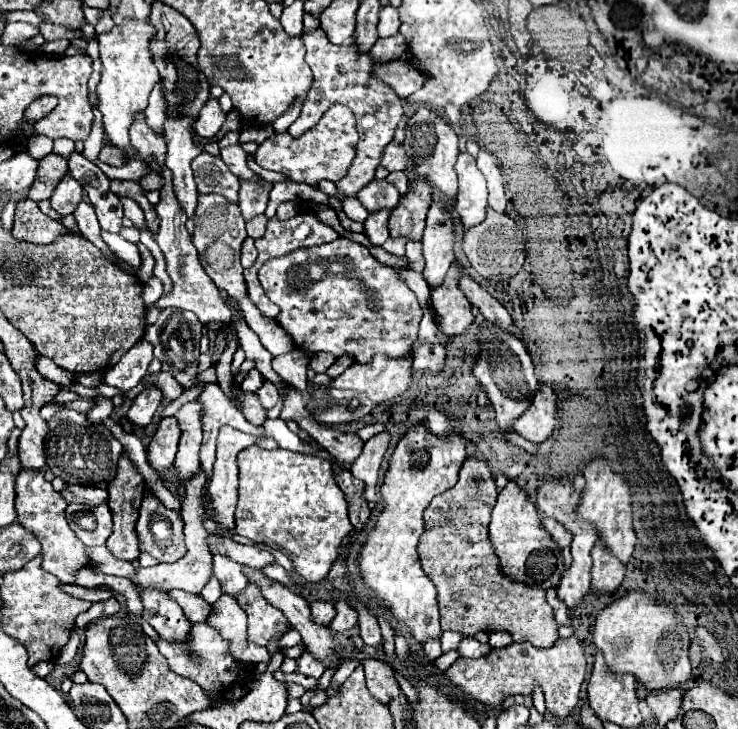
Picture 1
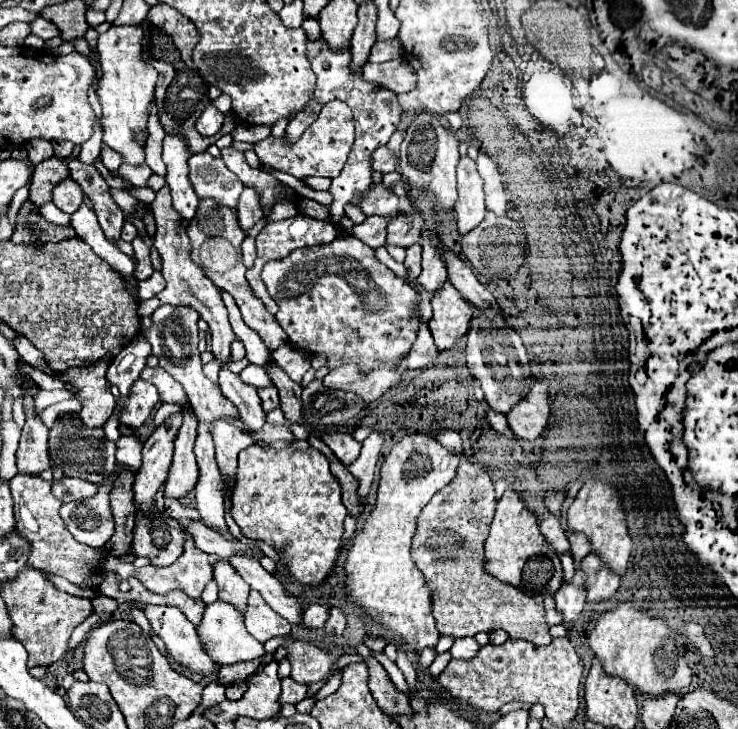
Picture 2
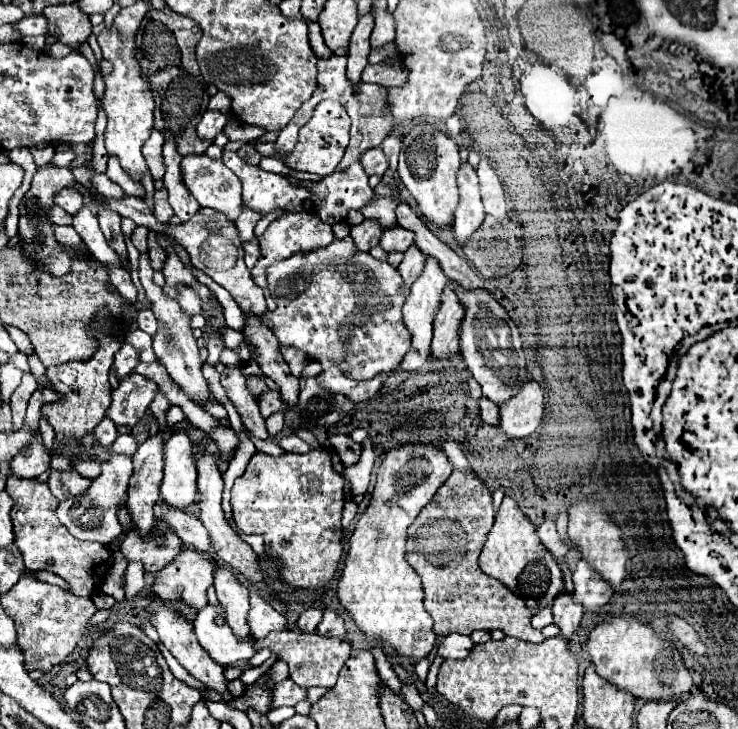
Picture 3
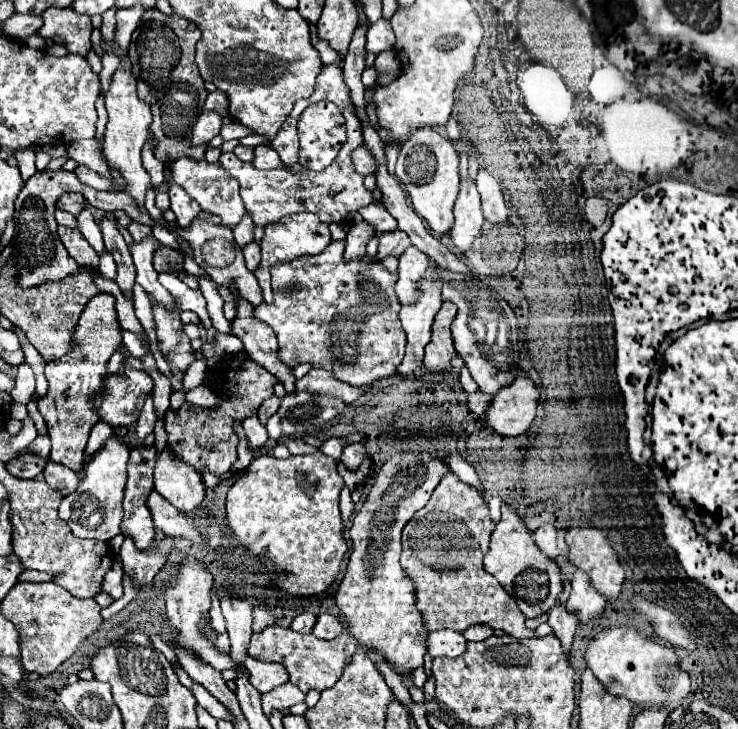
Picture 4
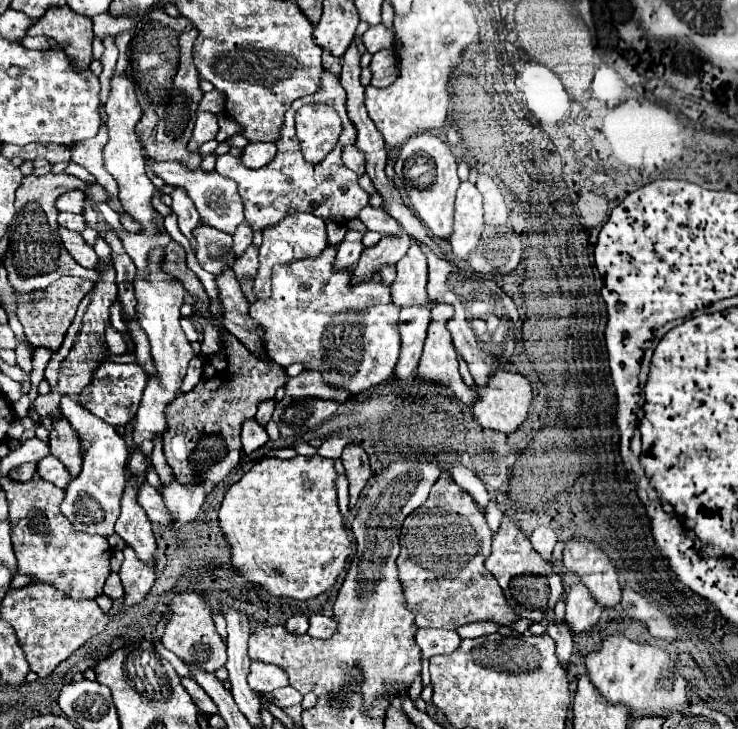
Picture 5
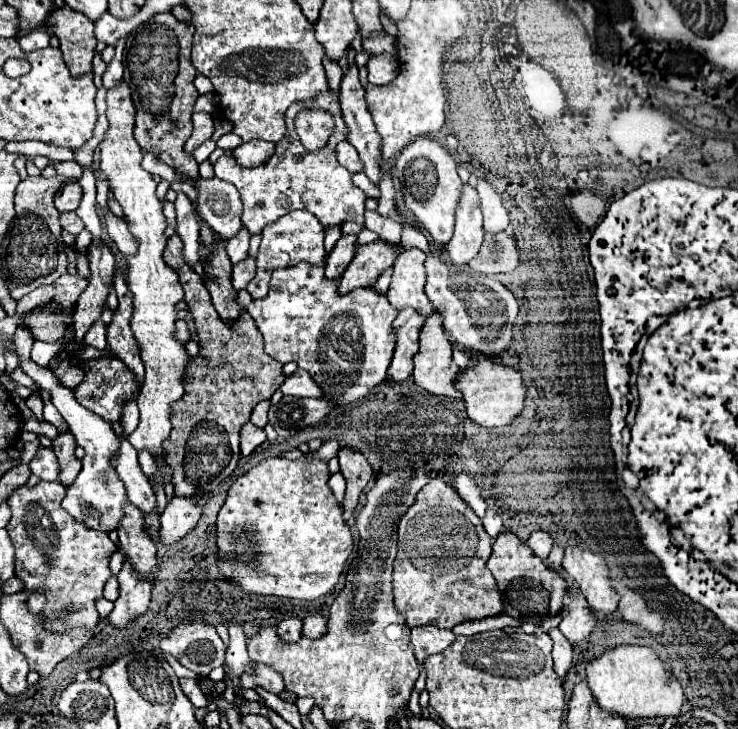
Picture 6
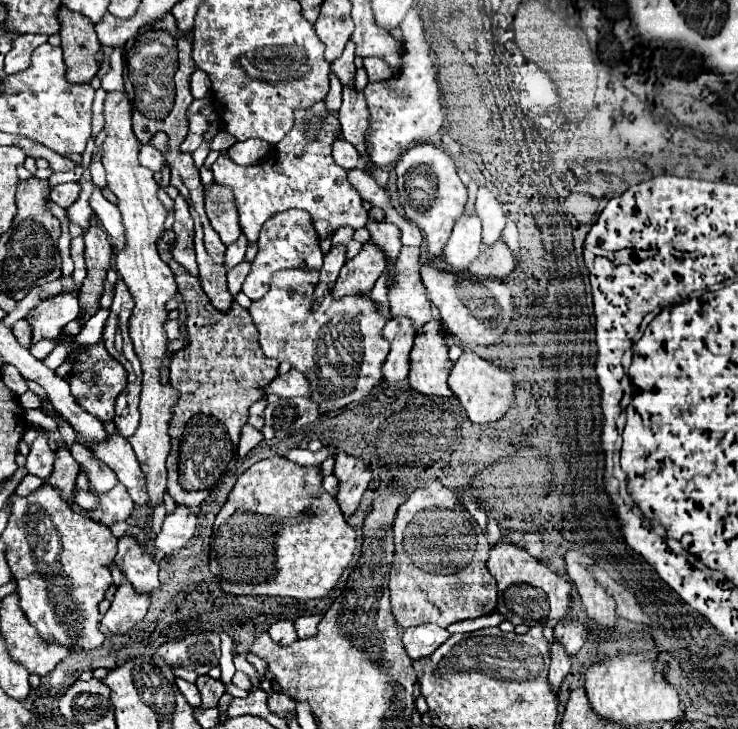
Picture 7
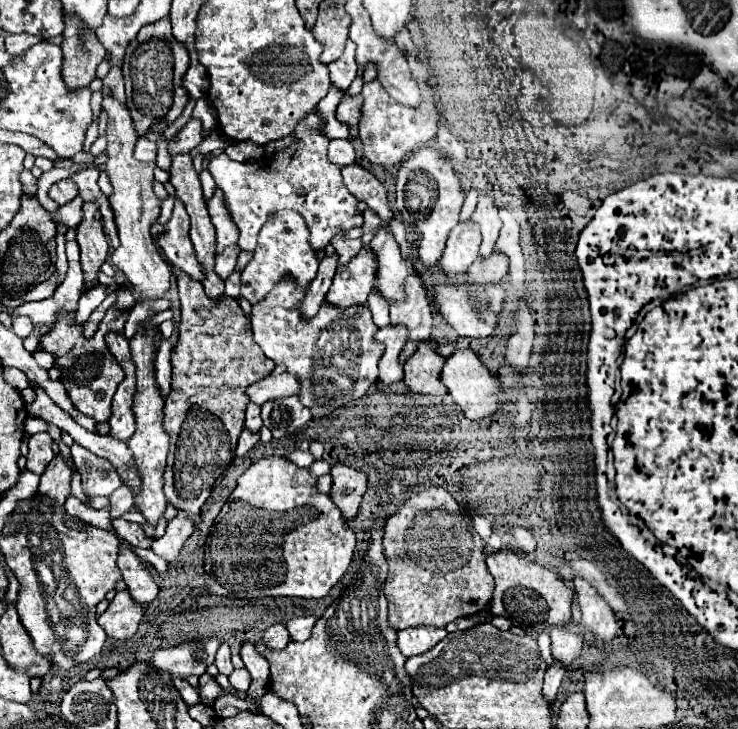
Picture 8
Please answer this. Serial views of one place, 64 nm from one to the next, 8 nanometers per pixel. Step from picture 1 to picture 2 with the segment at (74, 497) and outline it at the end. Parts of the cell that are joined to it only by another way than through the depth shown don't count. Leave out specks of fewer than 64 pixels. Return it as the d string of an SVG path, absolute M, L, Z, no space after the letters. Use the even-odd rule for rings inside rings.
M62 478L52 484L52 492L62 502L82 502L98 494L98 486L80 478Z

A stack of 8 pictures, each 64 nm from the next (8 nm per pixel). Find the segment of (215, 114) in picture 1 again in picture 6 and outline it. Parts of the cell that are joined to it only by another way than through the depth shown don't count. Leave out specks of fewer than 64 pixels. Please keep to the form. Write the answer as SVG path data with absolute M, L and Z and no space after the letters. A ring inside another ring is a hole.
M194 112L192 114L192 122L194 122L194 130L192 130L192 136L188 138L184 150L188 150L190 154L204 142L204 140L210 140L212 134L214 134L214 120L208 112Z

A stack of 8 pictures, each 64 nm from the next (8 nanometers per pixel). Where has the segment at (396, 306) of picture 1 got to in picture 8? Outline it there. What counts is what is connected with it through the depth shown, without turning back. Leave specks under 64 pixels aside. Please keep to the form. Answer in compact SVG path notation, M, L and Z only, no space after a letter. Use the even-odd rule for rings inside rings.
M292 276L282 278L282 282L272 288L270 294L262 302L256 302L252 306L252 332L256 344L262 348L262 352L274 360L276 364L284 364L286 372L292 372L300 378L302 388L300 388L300 400L304 406L312 410L314 418L328 416L336 408L358 400L366 394L366 390L378 380L378 360L384 354L384 344L374 338L378 326L372 322L372 314L366 306L350 306L350 308L338 308L334 304L324 302L318 310L318 314L312 320L304 320L300 312L300 302L306 296L306 288L296 286Z

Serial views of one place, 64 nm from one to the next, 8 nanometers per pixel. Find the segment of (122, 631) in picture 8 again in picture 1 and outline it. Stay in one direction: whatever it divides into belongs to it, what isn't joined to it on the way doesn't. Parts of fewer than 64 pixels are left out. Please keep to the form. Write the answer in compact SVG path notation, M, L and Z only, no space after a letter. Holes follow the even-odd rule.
M146 492L136 532L142 550L152 554L160 562L176 562L186 554L184 544L184 520L174 510L166 508L154 492Z

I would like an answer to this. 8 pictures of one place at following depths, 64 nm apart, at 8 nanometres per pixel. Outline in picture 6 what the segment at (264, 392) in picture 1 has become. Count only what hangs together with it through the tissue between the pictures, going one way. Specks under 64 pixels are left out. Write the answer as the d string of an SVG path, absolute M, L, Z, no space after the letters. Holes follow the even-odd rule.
M264 400L260 404L256 404L254 412L252 412L252 418L250 422L256 424L258 428L264 428L268 424L268 410L270 410L270 400Z

